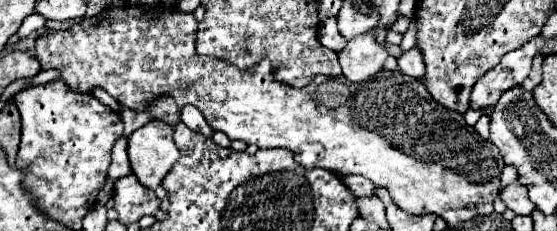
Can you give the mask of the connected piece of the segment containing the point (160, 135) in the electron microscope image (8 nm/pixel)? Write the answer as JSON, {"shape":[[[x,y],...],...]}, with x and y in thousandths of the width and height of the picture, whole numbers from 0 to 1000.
{"shape":[[[271,524],[232,593],[232,706],[253,801],[282,818],[293,766],[321,688],[321,645],[311,619],[311,558],[293,524]]]}

